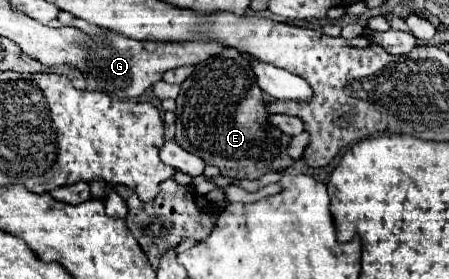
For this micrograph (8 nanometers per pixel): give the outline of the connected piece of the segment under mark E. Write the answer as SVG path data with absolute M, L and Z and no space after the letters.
M224 48L218 56L198 64L182 82L176 104L176 140L200 156L206 164L218 166L222 176L256 180L268 172L282 172L294 164L288 156L290 134L270 124L264 92L248 64L250 56L234 48Z

